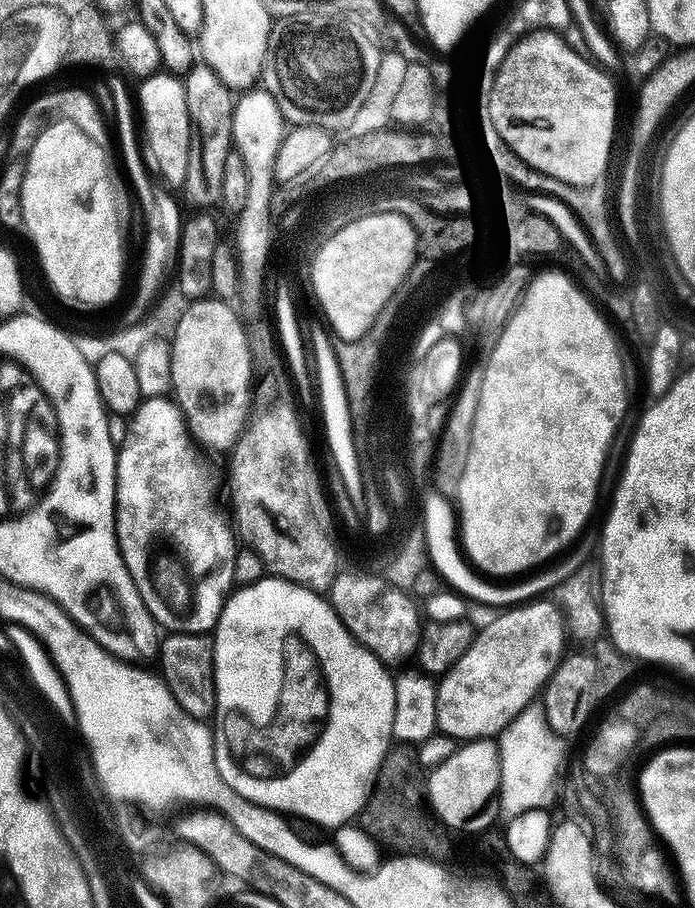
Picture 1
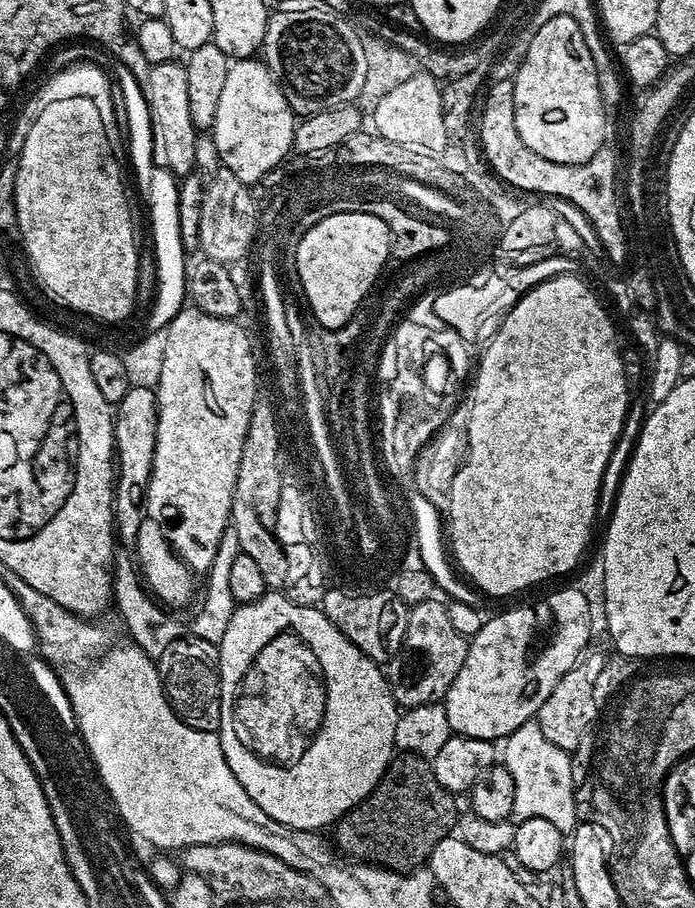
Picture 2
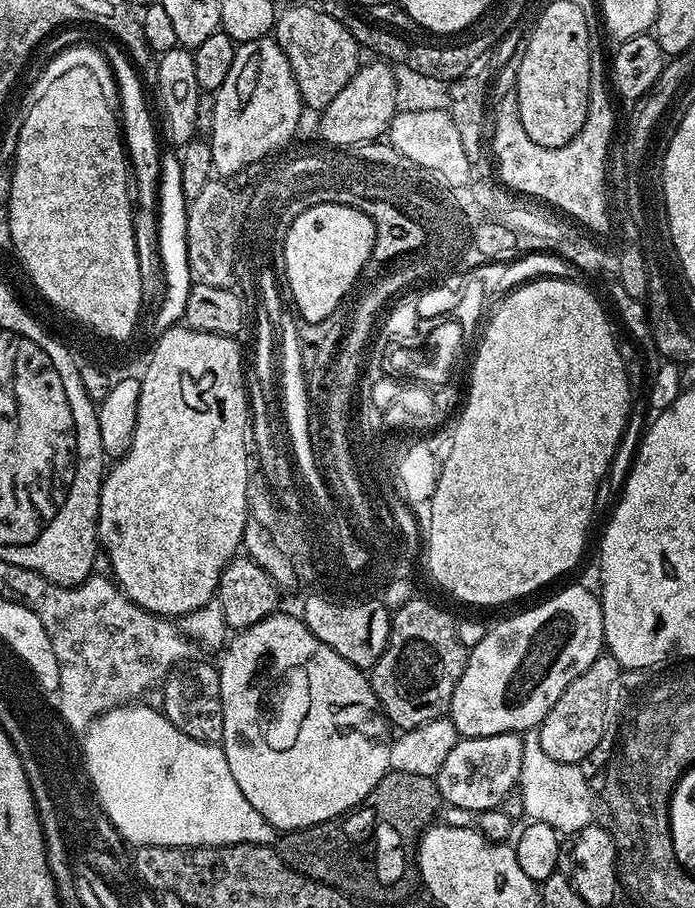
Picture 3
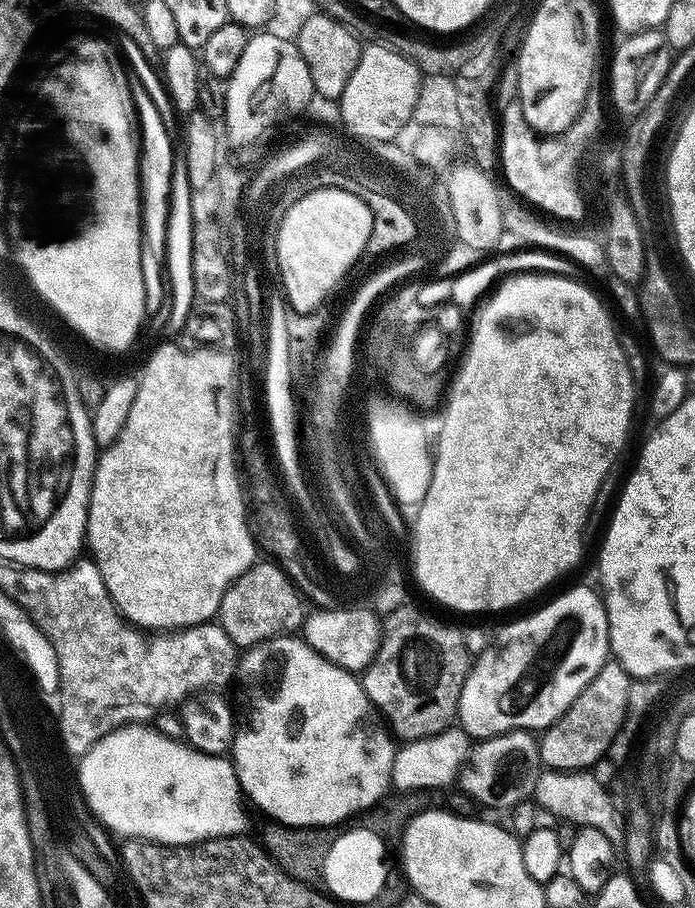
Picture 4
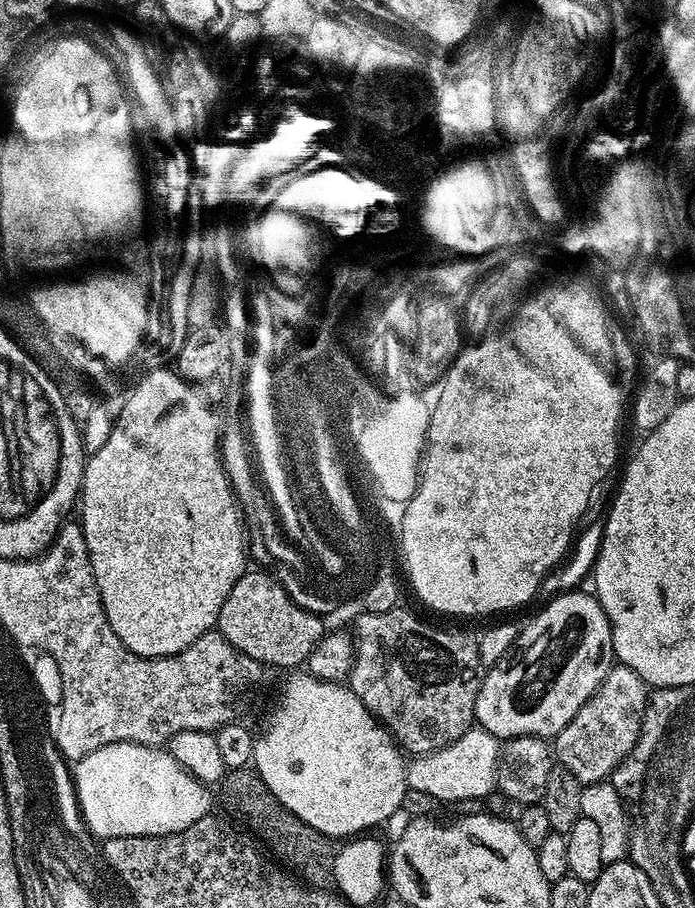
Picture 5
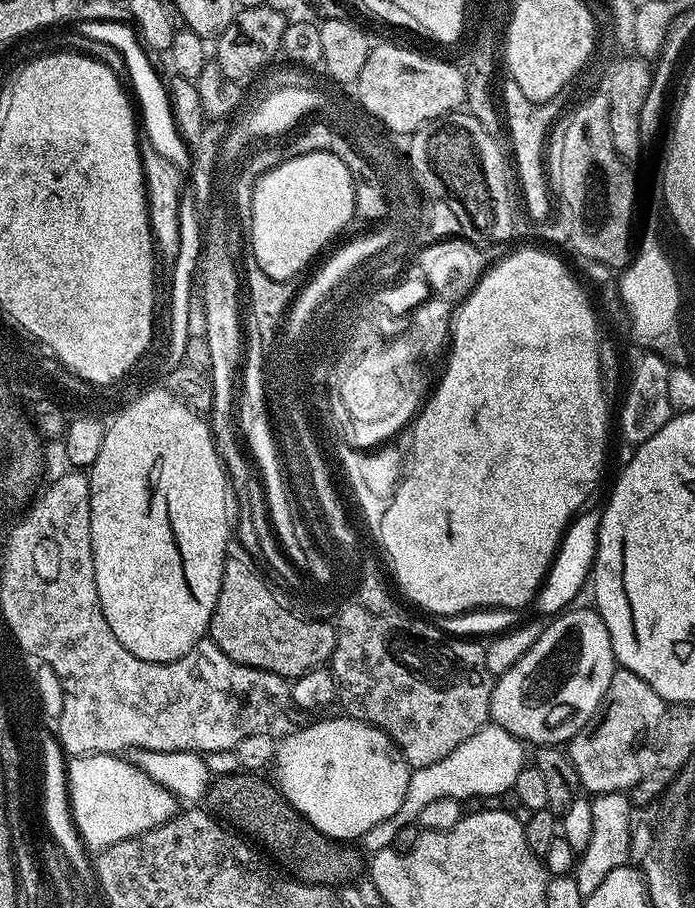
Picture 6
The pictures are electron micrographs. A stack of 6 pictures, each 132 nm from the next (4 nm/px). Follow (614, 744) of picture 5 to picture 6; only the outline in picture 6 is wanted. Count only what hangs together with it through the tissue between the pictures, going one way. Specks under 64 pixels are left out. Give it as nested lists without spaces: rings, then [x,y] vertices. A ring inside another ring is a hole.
[[[617,667],[615,674],[610,678],[610,686],[604,695],[603,707],[593,716],[592,721],[566,745],[566,755],[572,761],[574,770],[578,774],[581,789],[588,794],[599,794],[602,792],[627,793],[637,787],[645,773],[645,765],[639,760],[639,751],[649,747],[650,741],[648,739],[659,730],[660,724],[662,728],[665,720],[665,700],[645,680],[638,678],[638,674]]]

